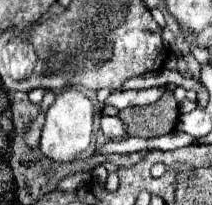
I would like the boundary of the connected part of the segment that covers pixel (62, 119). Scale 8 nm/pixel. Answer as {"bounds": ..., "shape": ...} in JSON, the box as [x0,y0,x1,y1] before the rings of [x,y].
{"bounds":[40,86,92,162],"shape":[[[66,86],[56,94],[56,100],[46,112],[46,122],[42,128],[40,150],[52,158],[54,162],[74,160],[80,152],[84,152],[92,142],[92,100],[78,86]]]}

